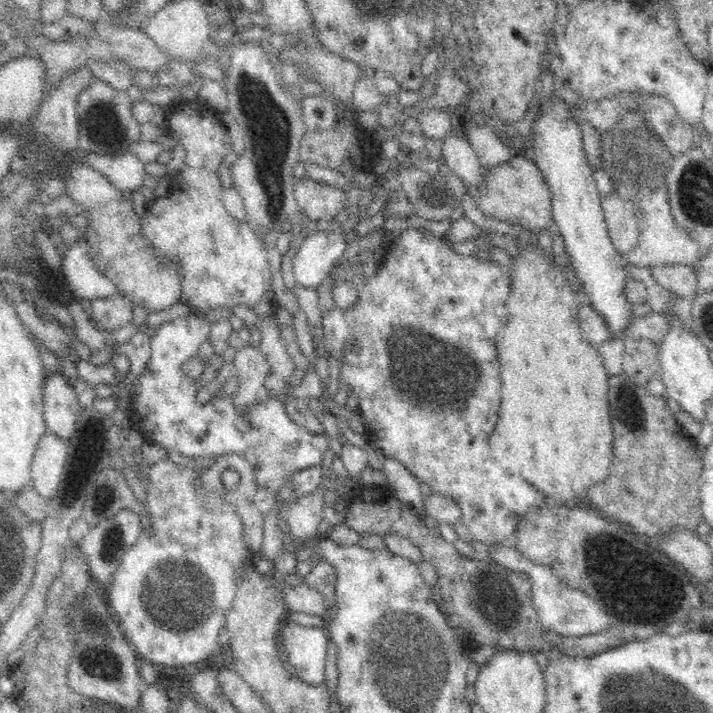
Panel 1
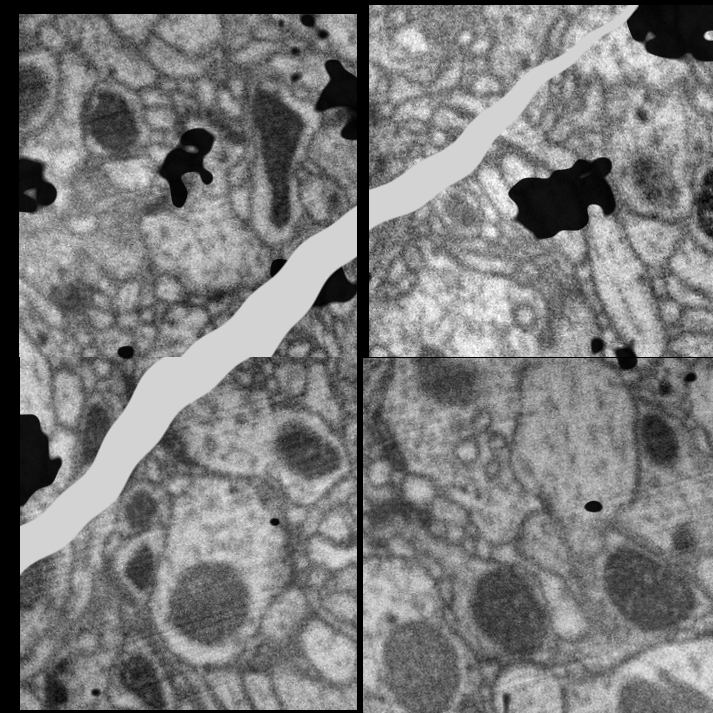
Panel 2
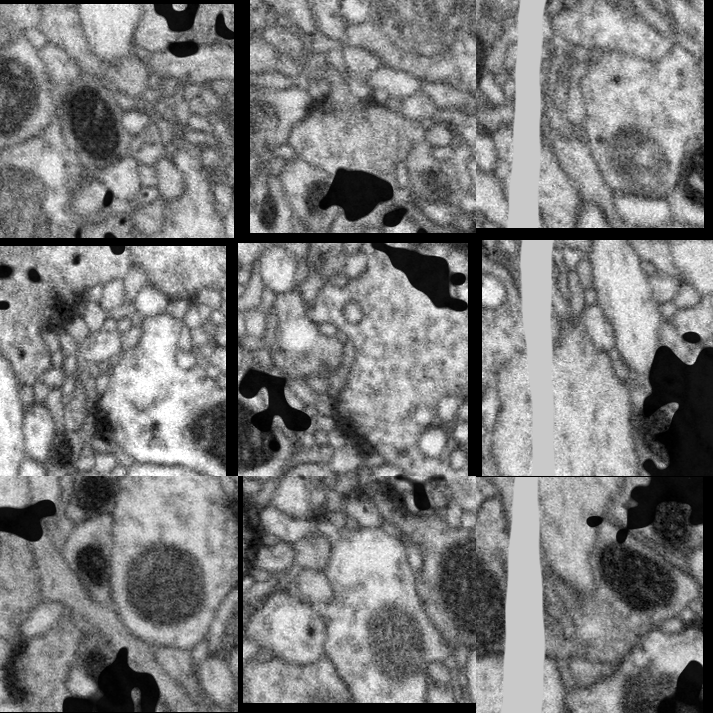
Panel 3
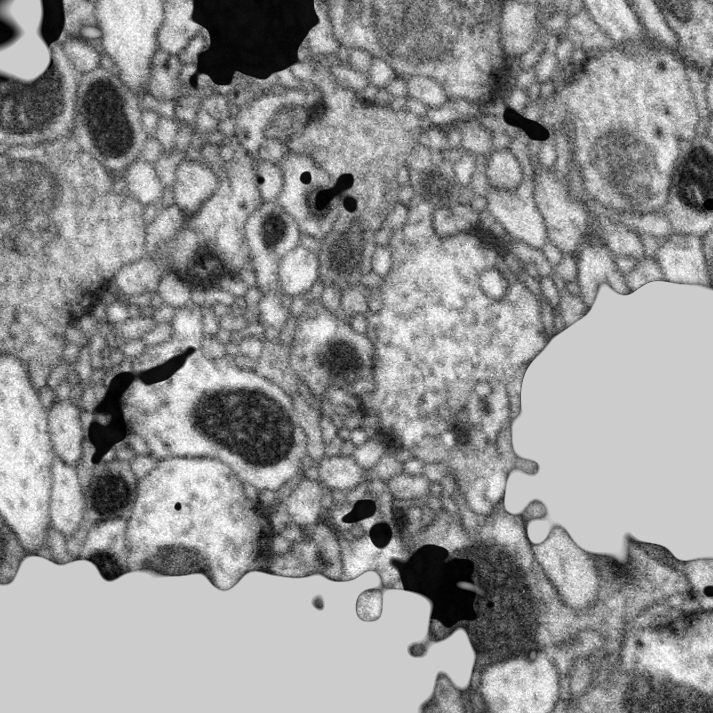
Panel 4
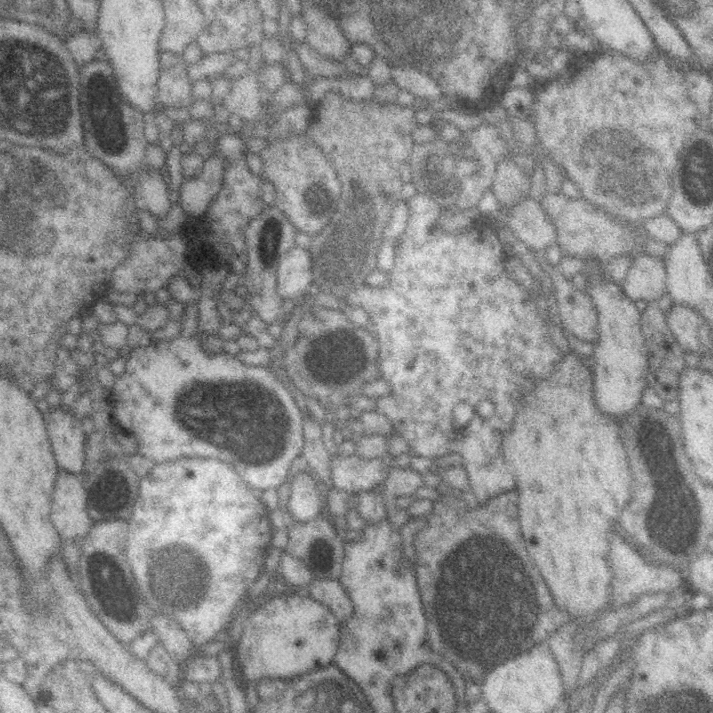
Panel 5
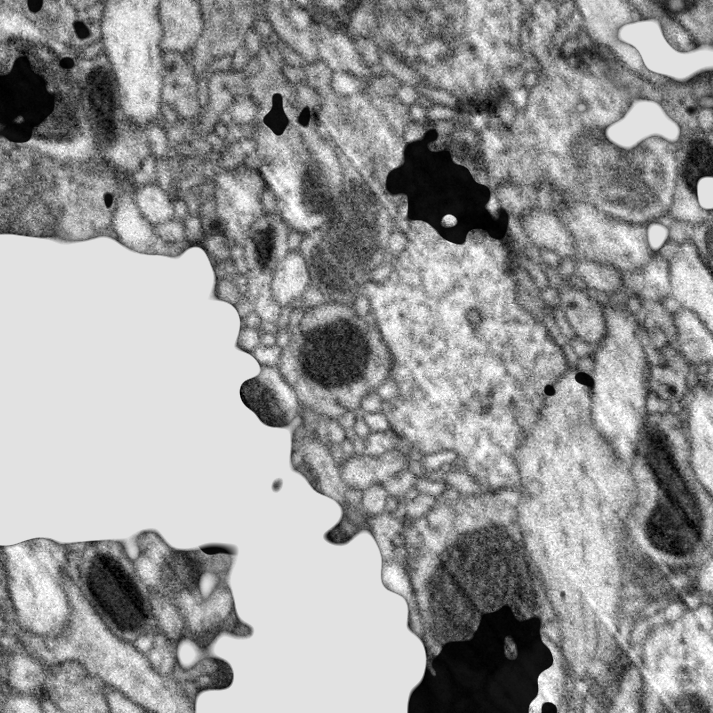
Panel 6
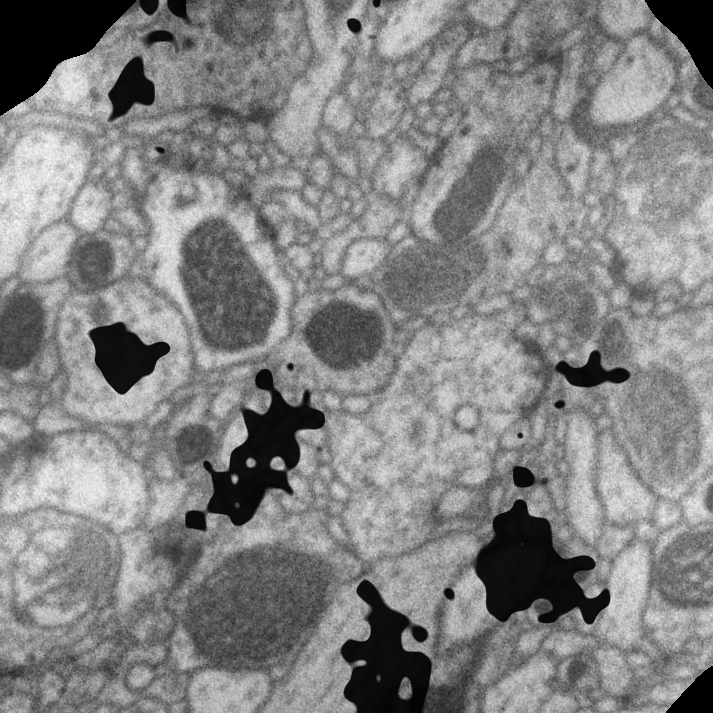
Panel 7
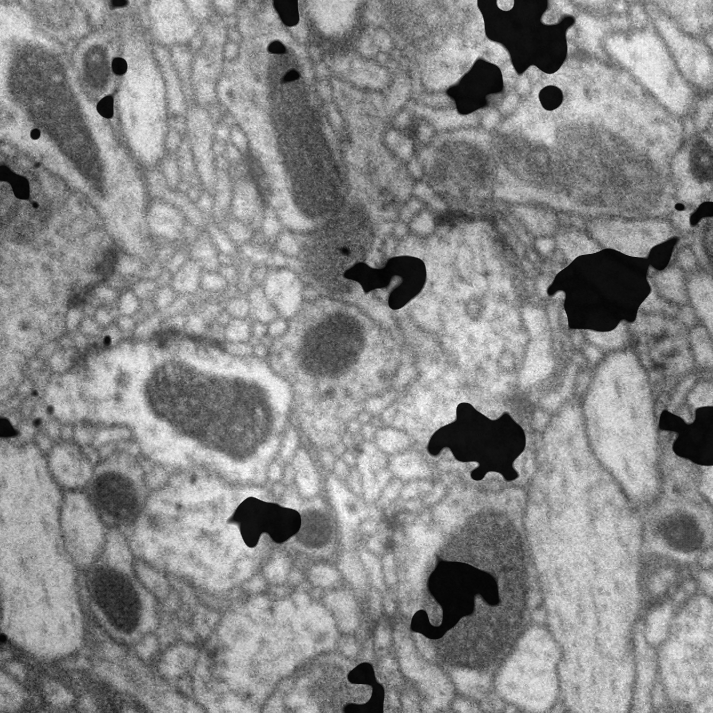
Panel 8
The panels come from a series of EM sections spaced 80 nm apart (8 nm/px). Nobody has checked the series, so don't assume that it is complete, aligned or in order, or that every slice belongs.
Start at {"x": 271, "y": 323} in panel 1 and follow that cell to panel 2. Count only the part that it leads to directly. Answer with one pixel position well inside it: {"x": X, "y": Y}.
{"x": 319, "y": 396}

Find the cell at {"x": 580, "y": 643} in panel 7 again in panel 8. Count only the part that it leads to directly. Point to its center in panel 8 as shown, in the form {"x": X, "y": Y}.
{"x": 703, "y": 399}

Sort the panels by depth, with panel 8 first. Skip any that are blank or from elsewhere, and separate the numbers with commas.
8, 7, 6, 5, 4, 3, 2, 1

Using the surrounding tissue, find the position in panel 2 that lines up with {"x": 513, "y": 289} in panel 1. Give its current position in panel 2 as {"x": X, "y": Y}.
{"x": 540, "y": 311}

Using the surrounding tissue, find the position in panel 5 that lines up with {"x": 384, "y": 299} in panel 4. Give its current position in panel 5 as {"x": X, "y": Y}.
{"x": 384, "y": 299}

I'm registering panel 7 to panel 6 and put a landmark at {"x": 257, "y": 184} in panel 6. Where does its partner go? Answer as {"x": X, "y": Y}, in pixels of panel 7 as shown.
{"x": 422, "y": 169}

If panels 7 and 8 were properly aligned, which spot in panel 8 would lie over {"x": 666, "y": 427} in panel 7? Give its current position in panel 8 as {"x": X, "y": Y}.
{"x": 612, "y": 168}

